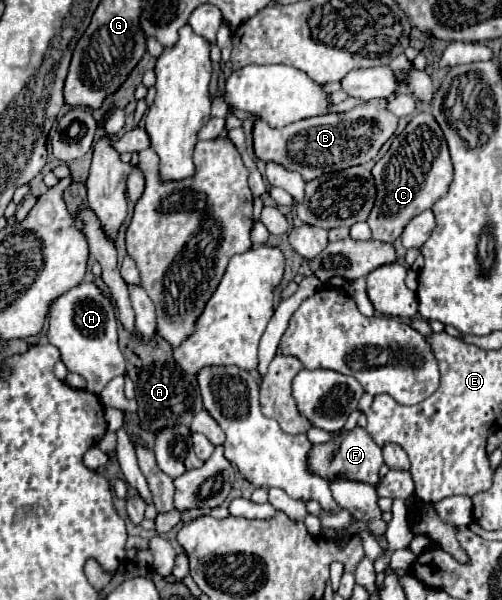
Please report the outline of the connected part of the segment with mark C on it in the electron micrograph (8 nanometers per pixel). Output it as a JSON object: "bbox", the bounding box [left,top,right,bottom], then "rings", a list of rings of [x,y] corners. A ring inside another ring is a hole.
{"bbox":[369,111,453,243],"rings":[[[429,111],[417,113],[409,125],[393,139],[389,151],[375,163],[371,169],[377,197],[375,205],[369,213],[369,227],[373,231],[373,239],[383,243],[393,243],[401,237],[405,225],[425,209],[431,209],[433,203],[447,193],[453,181],[453,165],[449,157],[449,149],[443,137],[441,127],[433,119]]]}

